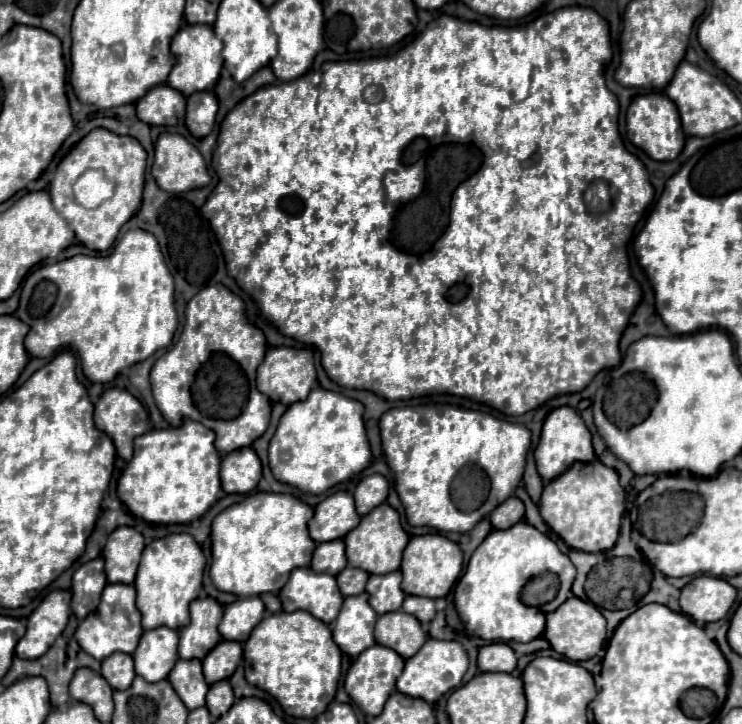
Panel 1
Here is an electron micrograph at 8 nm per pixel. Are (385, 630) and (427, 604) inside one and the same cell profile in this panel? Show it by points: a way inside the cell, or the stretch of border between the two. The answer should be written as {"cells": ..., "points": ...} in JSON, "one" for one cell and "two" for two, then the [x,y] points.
{"cells":"two","points":[[401,610],[403,612],[406,612],[407,614],[411,614],[411,616],[417,618],[417,620],[422,625],[425,626]]}

